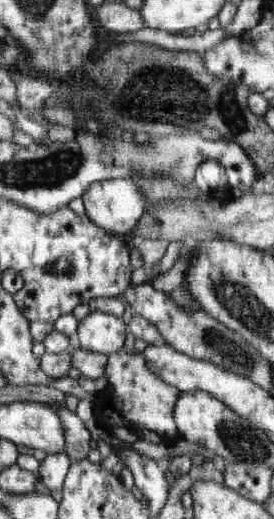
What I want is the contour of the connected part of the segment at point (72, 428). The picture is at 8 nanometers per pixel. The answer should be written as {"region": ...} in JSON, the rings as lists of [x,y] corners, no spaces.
{"region":[[[65,403],[55,406],[58,415],[61,417],[62,425],[65,429],[67,447],[65,451],[74,462],[86,460],[90,453],[90,431],[86,429],[84,421],[76,414],[76,411],[68,411]]]}

